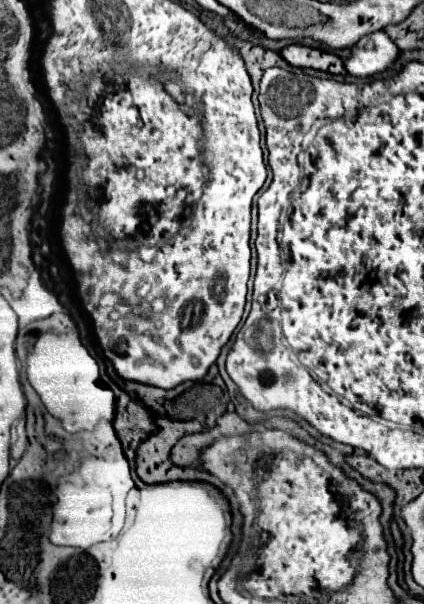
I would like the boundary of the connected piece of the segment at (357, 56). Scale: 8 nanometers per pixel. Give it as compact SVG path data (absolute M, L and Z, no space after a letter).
M386 32L370 34L356 44L356 50L344 62L348 74L356 78L370 78L374 74L390 70L398 60L398 46L388 38Z

